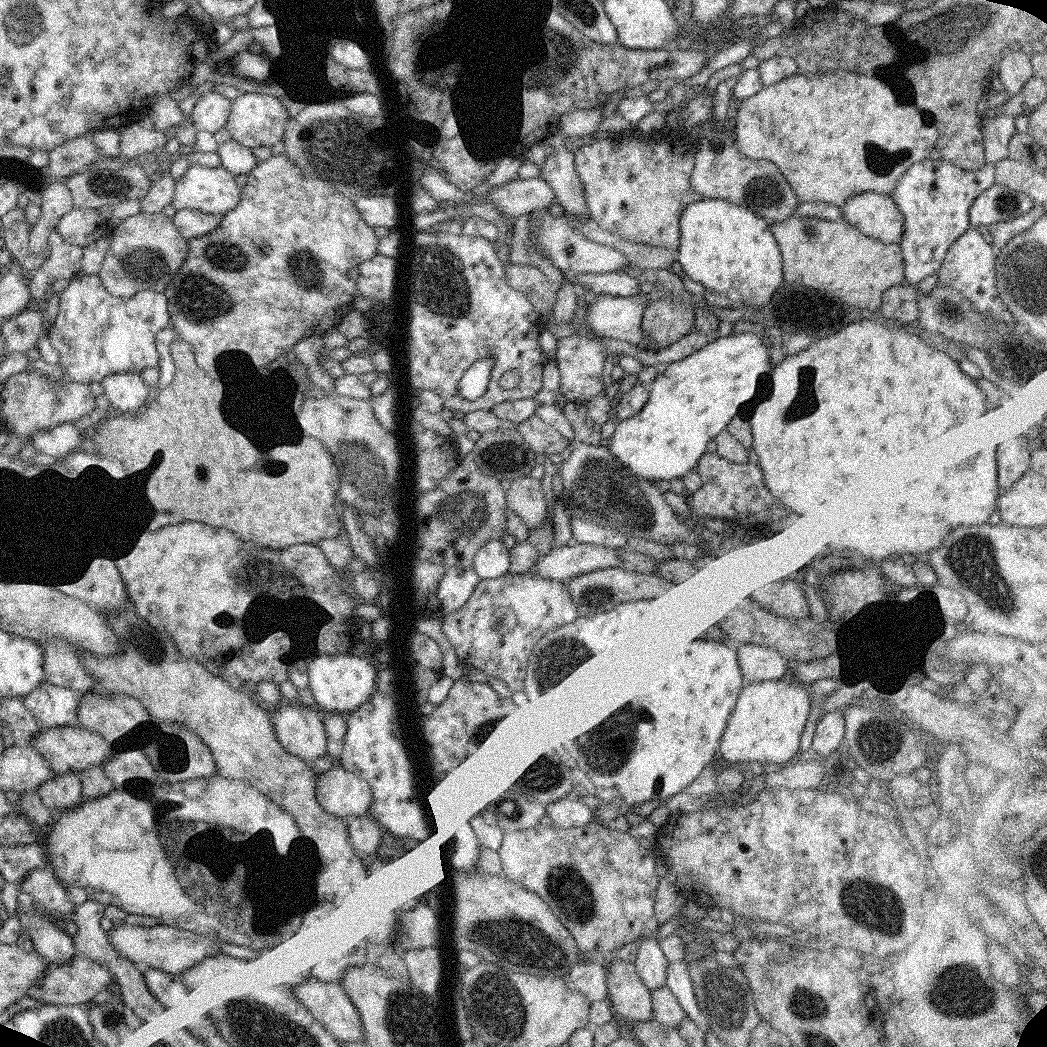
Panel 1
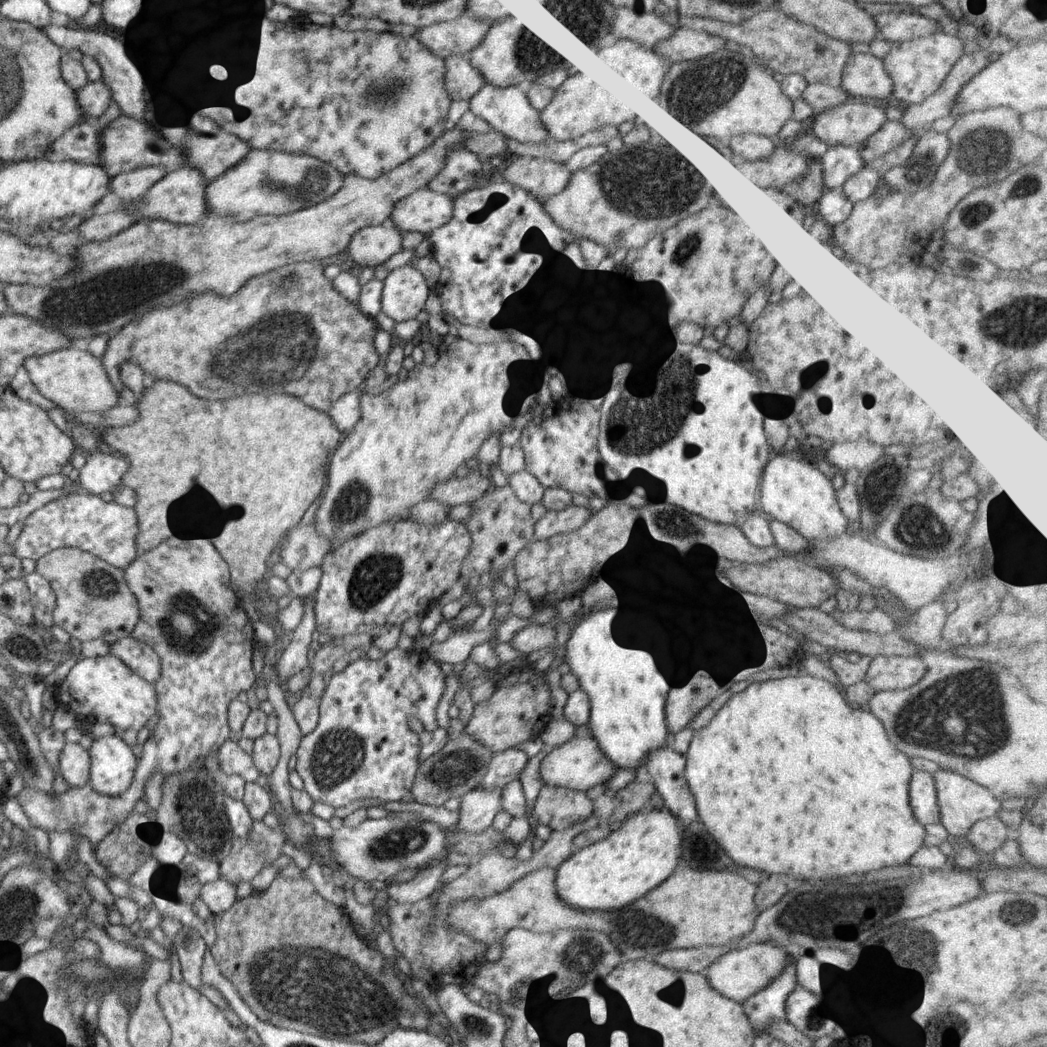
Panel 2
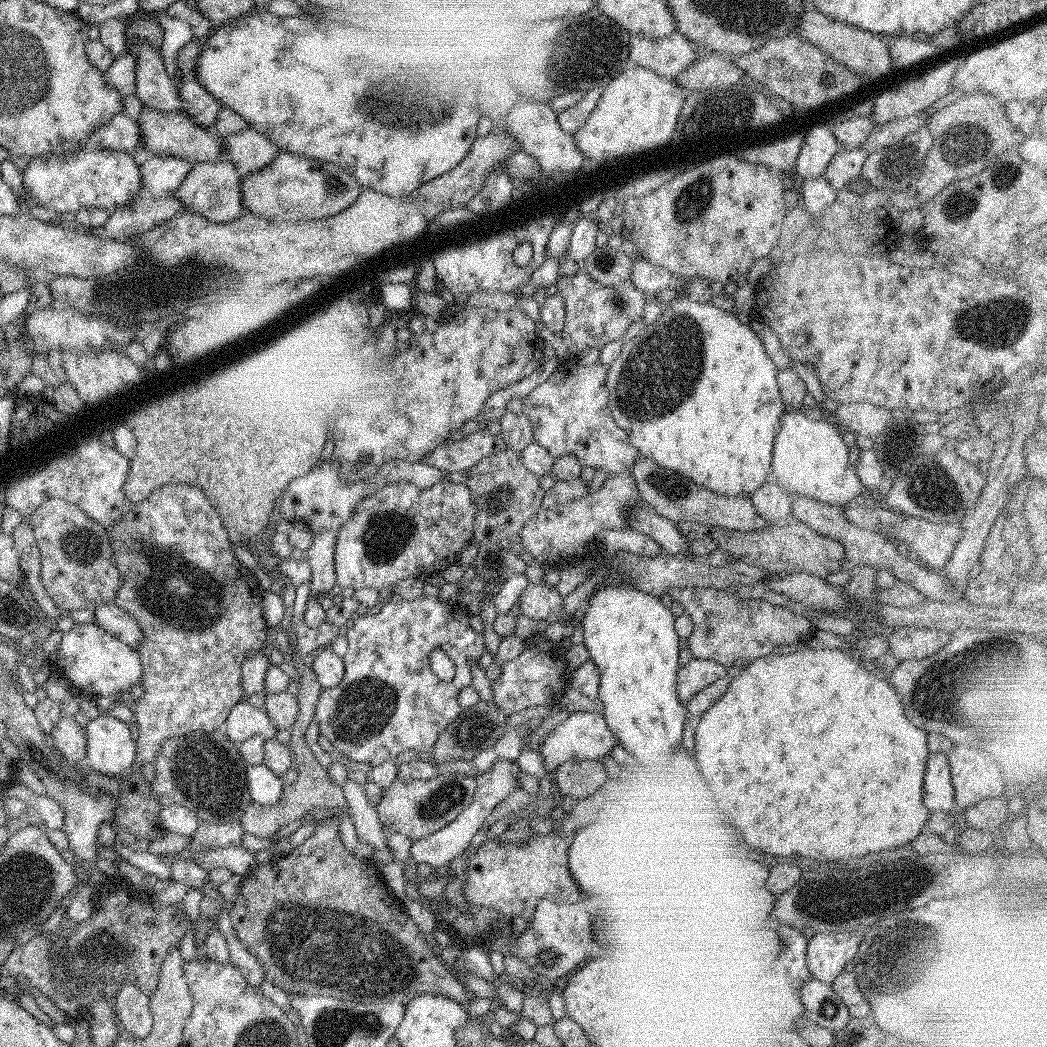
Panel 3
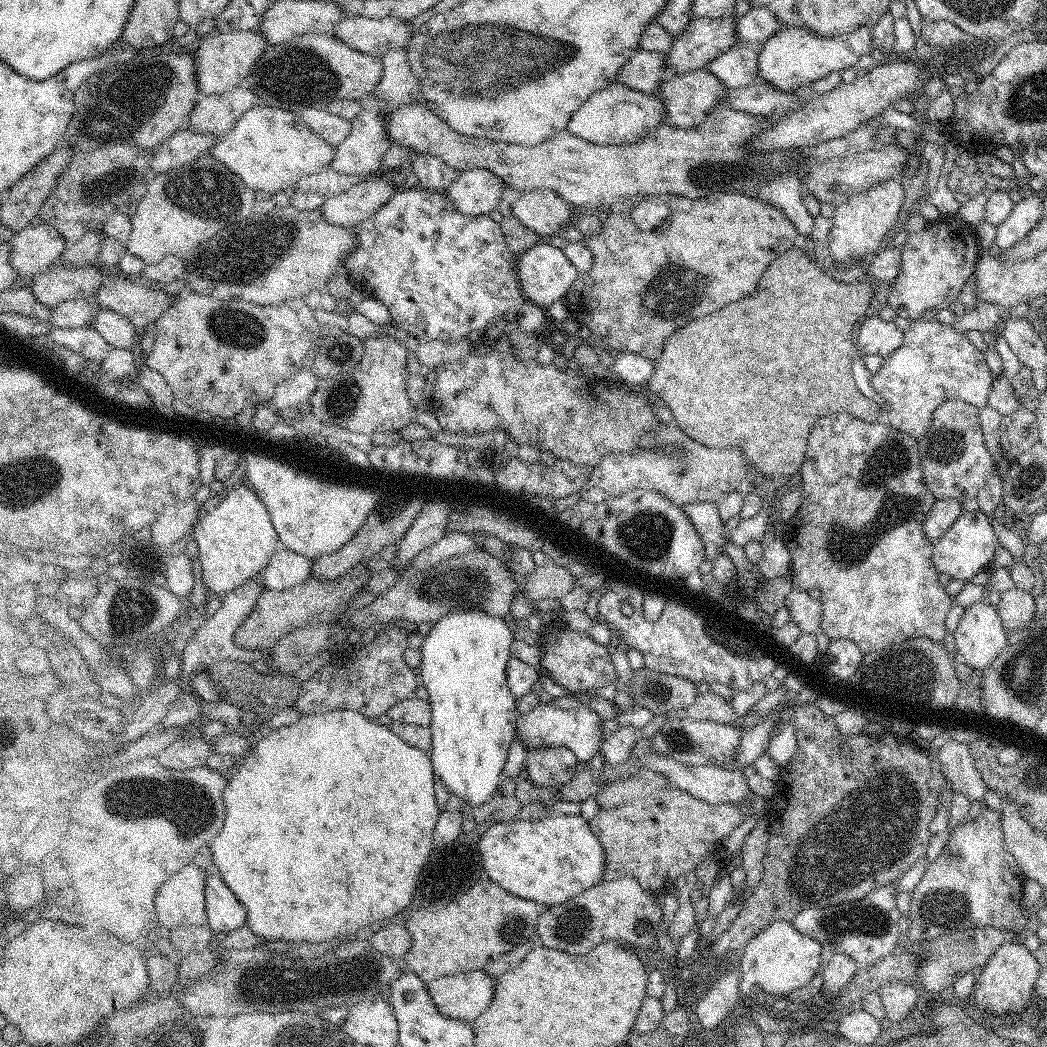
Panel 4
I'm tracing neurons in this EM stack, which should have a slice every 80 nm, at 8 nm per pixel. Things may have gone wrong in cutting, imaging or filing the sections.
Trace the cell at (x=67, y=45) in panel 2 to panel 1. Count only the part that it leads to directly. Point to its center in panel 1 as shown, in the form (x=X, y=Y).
(x=22, y=769)

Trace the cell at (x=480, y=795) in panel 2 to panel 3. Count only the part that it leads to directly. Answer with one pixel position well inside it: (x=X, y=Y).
(x=438, y=851)

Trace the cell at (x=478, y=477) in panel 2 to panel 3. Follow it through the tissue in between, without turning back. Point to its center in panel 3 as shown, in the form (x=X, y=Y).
(x=453, y=458)

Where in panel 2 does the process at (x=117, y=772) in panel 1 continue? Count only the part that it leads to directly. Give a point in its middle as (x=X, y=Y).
(x=216, y=154)

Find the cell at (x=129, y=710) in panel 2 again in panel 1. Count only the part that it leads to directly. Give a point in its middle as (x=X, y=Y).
(x=205, y=189)

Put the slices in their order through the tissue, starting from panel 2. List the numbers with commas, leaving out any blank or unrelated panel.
2, 3, 4, 1

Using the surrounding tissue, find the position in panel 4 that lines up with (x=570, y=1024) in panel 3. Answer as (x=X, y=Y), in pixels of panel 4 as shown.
(x=648, y=1002)

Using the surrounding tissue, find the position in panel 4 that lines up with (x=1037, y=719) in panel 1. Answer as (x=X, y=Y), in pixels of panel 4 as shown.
(x=27, y=732)

